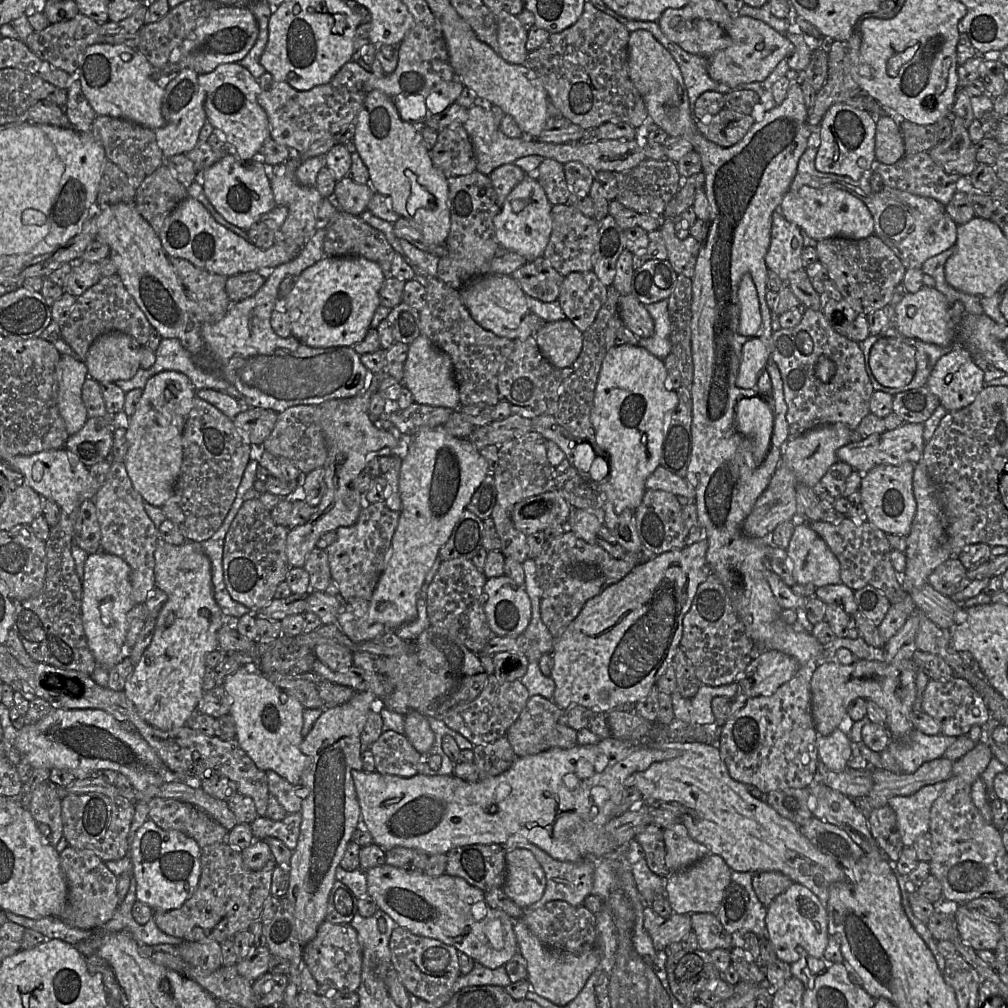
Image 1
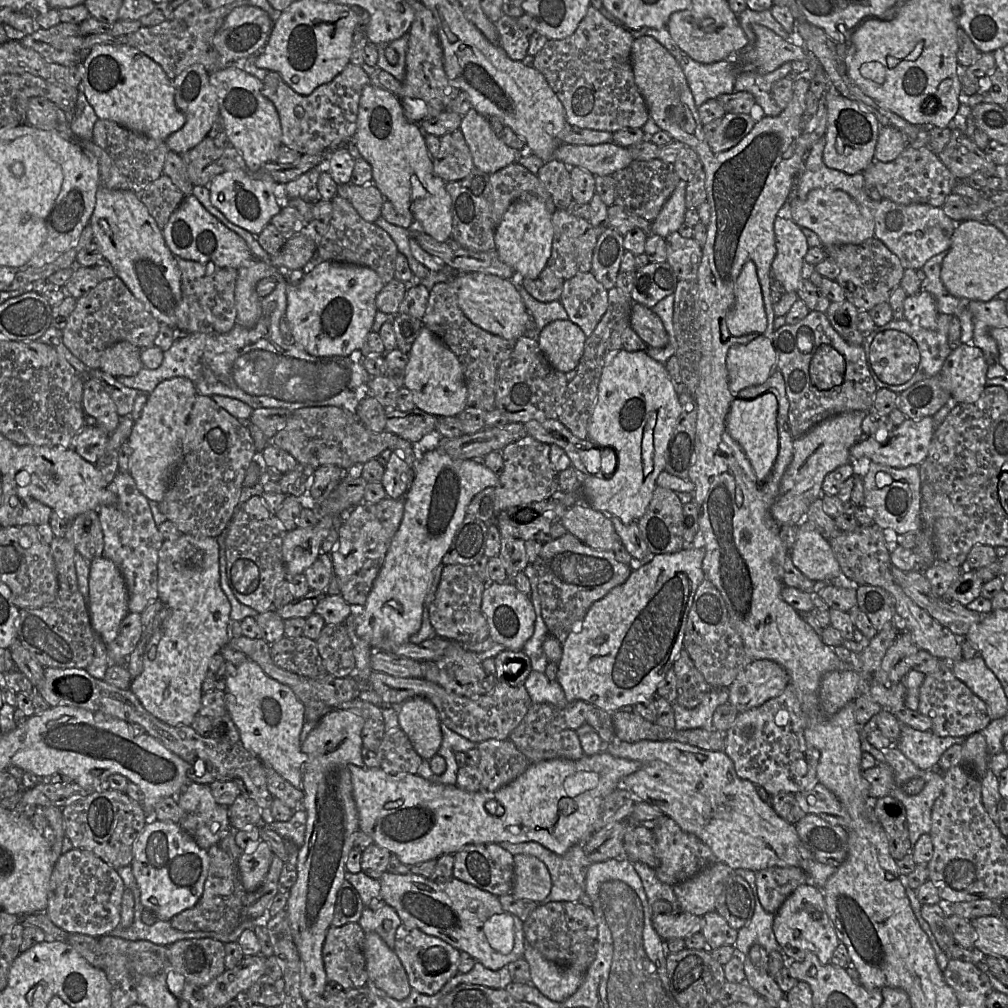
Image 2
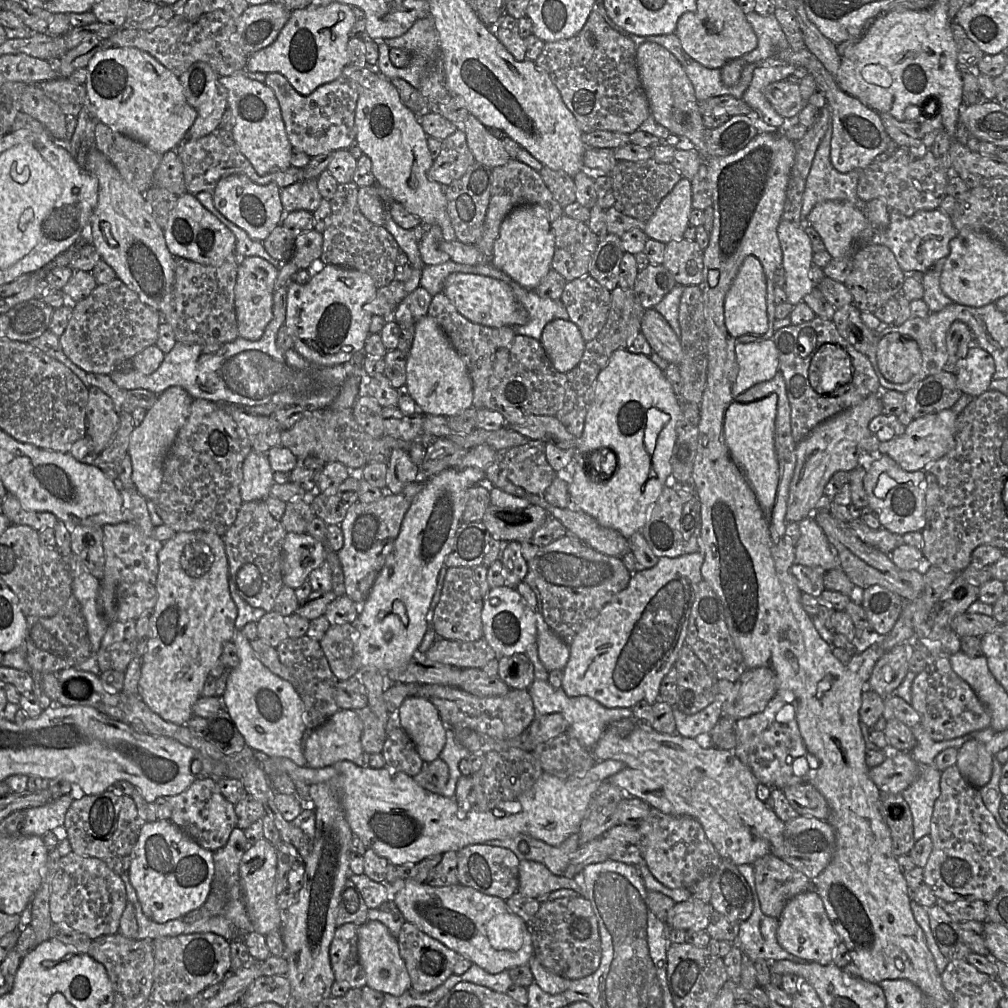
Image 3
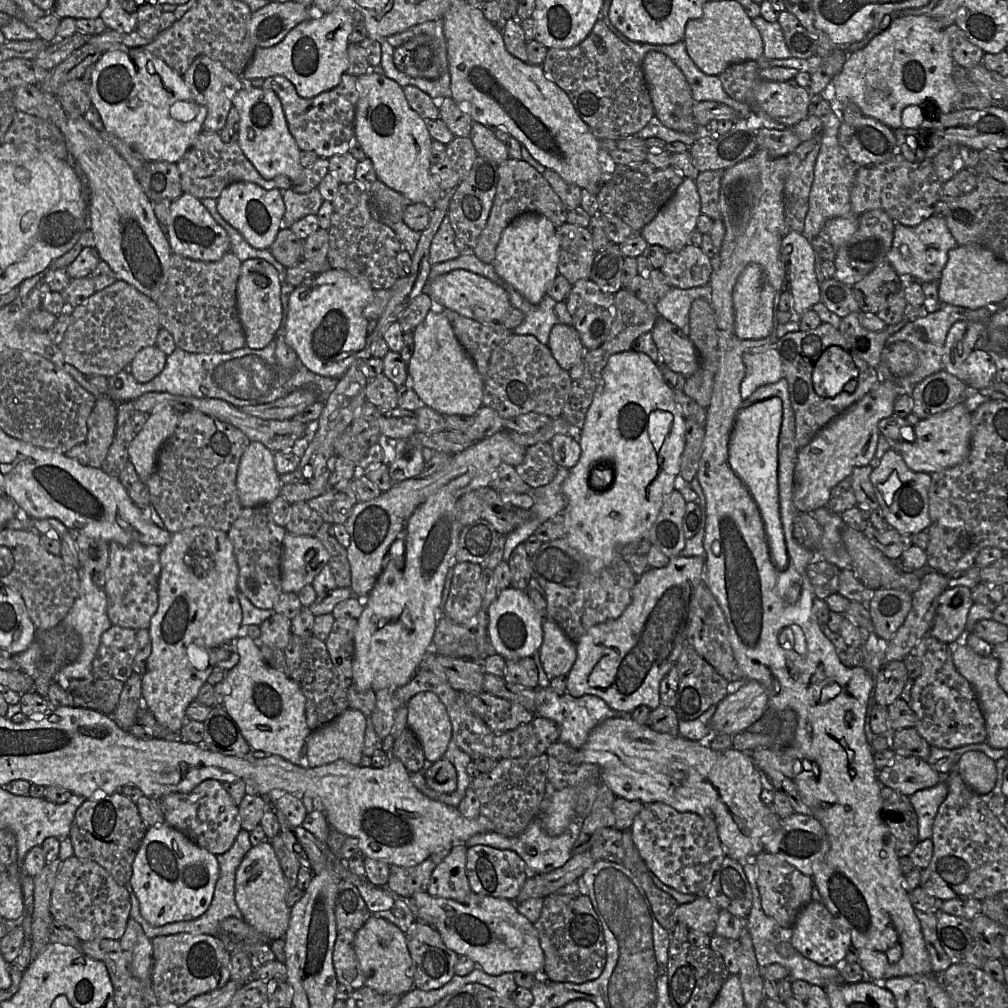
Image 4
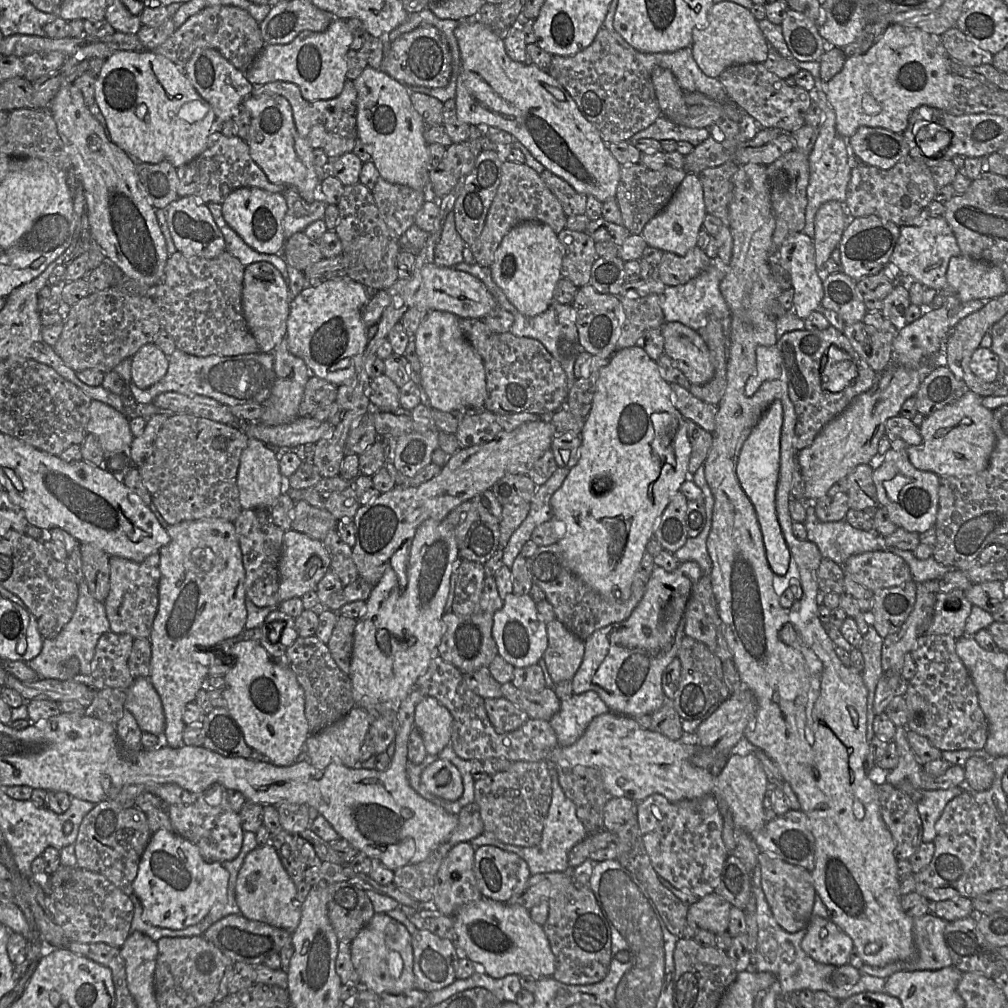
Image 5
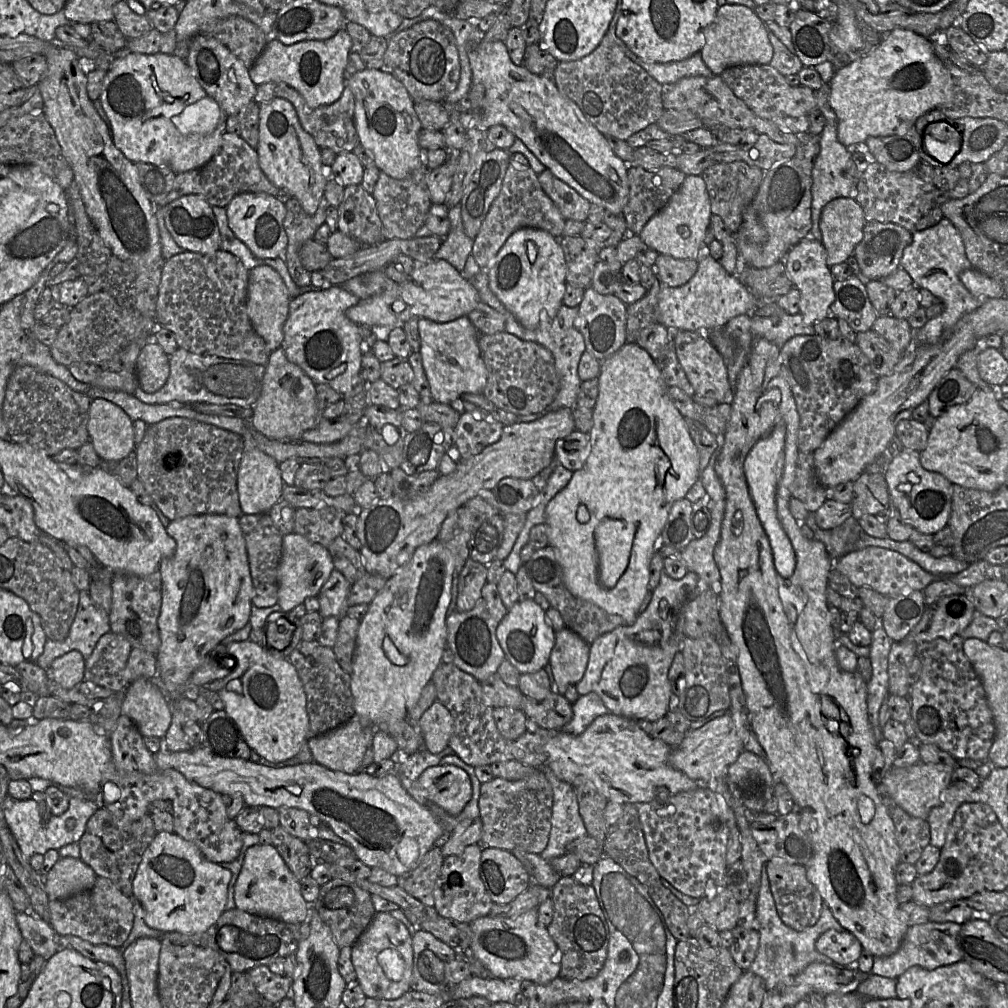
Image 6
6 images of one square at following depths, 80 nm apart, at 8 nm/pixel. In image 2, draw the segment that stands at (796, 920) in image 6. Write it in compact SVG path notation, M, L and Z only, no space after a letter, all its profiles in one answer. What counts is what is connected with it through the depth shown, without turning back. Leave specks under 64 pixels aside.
M770 867L755 872L758 899L765 911L776 914L785 900L801 885L806 884L806 873L797 867Z

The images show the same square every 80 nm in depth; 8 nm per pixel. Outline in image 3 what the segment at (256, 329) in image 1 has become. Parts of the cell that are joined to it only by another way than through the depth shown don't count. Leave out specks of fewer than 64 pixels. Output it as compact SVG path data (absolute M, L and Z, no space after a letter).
M281 287L278 290L275 290L273 293L273 318L266 326L265 331L260 339L252 341L252 340L244 339L239 336L232 342L218 344L218 345L198 345L198 344L188 345L188 344L183 344L177 341L174 347L171 349L171 351L165 354L165 357L161 365L159 366L159 368L152 374L144 375L133 368L132 369L116 369L111 374L109 374L110 378L113 380L113 382L117 386L123 389L127 389L127 390L147 389L156 394L160 394L171 386L180 386L188 392L188 394L193 398L193 400L206 399L215 403L236 405L239 407L258 406L258 405L264 405L264 404L269 404L269 403L273 403L277 405L300 405L300 406L308 407L310 409L329 407L330 404L338 396L341 386L343 382L345 381L345 379L350 374L353 373L353 363L348 361L343 364L338 364L334 366L323 366L323 365L320 365L320 364L317 364L317 363L314 363L305 359L293 348L287 349L287 350L282 350L281 348L279 348L277 346L276 339L277 339L279 328L285 323L285 320L286 320L286 309L287 309L287 287Z

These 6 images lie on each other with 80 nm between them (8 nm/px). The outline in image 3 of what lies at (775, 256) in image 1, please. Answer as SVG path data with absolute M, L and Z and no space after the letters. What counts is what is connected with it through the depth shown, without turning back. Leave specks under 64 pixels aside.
M782 219L777 227L777 235L782 251L781 268L785 271L783 290L787 301L795 306L818 286L809 277L814 253L801 224Z

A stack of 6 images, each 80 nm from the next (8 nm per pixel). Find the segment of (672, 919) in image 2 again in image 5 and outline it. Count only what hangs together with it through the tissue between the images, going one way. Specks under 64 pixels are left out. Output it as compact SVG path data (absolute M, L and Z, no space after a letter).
M712 893L688 907L687 919L693 920L699 929L723 933L729 926L731 908L732 905L723 897Z

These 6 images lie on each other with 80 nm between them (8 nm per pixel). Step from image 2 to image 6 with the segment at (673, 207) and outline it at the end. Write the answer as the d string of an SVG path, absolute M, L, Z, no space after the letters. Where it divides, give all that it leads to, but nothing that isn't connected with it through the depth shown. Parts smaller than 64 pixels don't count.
M686 175L667 205L648 221L639 236L643 243L659 254L676 259L699 260L703 254L704 237L711 215L710 198L702 176Z

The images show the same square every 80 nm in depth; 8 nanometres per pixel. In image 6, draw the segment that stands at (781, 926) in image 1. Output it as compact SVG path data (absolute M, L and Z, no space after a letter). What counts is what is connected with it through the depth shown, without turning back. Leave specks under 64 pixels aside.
M847 930L826 931L817 939L815 947L842 967L853 967L863 951L857 938Z

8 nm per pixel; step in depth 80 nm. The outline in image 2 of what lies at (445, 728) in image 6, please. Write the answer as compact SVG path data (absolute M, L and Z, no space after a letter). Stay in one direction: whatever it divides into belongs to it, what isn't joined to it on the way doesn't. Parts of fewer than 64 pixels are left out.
M410 698L398 706L400 729L422 759L431 759L441 745L440 719L436 708L424 698Z

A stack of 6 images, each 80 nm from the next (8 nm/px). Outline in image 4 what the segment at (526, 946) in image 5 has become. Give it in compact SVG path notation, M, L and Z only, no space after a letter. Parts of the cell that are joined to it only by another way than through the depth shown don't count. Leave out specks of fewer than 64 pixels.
M417 892L407 899L417 921L435 928L445 945L471 958L492 976L517 971L543 973L545 956L534 924L518 912L513 901L472 893L464 901Z

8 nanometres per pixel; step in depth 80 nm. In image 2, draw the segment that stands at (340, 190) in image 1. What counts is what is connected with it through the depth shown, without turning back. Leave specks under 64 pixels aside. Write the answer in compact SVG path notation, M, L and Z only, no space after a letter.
M349 183L348 199L359 215L368 222L375 222L381 216L381 208L386 200L374 183Z

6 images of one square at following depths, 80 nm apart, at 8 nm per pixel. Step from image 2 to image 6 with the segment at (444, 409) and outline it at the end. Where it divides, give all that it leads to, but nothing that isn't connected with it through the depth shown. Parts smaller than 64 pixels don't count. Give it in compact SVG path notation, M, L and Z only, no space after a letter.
M467 316L438 323L427 318L418 322L420 355L433 400L455 405L465 393L482 393L487 383L487 369L481 356L478 332Z

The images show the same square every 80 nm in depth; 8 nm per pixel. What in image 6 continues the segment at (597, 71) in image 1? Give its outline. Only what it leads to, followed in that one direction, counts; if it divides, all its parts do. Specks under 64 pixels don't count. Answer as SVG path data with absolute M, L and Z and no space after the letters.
M607 34L589 55L576 61L560 61L554 73L554 83L561 93L578 105L585 118L605 137L626 141L647 126L657 123L665 110L662 104L663 85L632 61Z

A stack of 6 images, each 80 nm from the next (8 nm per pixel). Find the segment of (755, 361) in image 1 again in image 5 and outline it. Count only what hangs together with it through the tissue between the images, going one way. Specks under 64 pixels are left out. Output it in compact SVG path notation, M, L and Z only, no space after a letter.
M776 346L756 349L756 372L745 385L746 395L754 394L759 385L768 380L784 379L784 367Z

